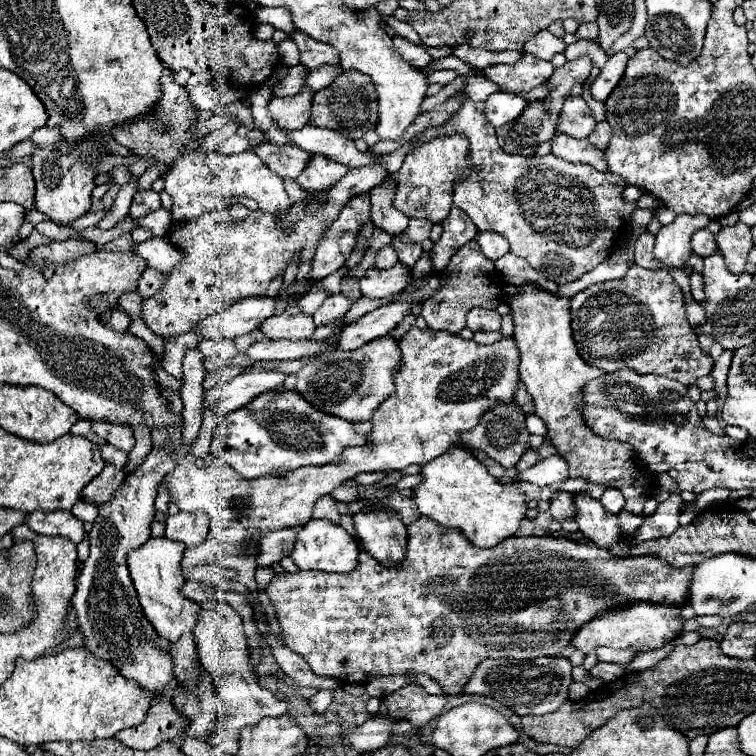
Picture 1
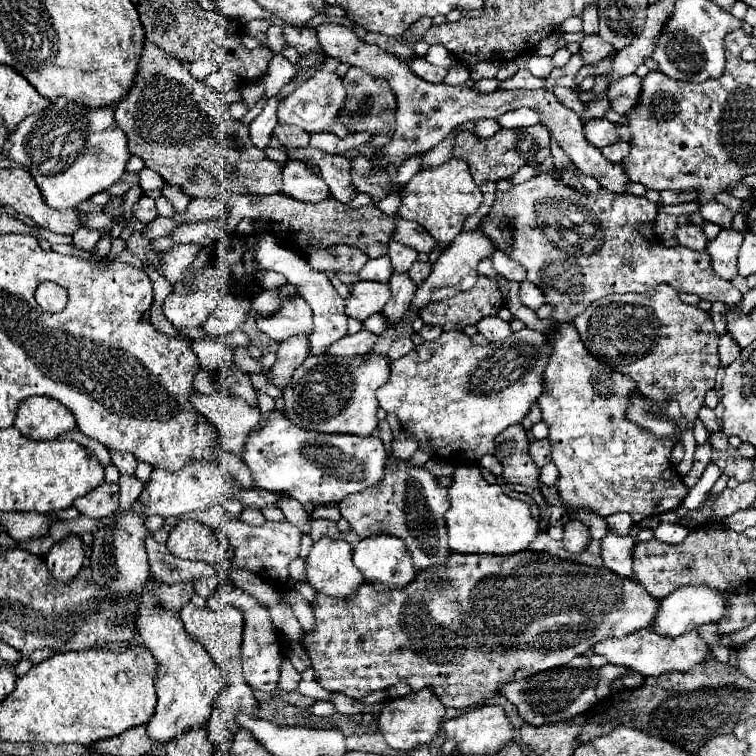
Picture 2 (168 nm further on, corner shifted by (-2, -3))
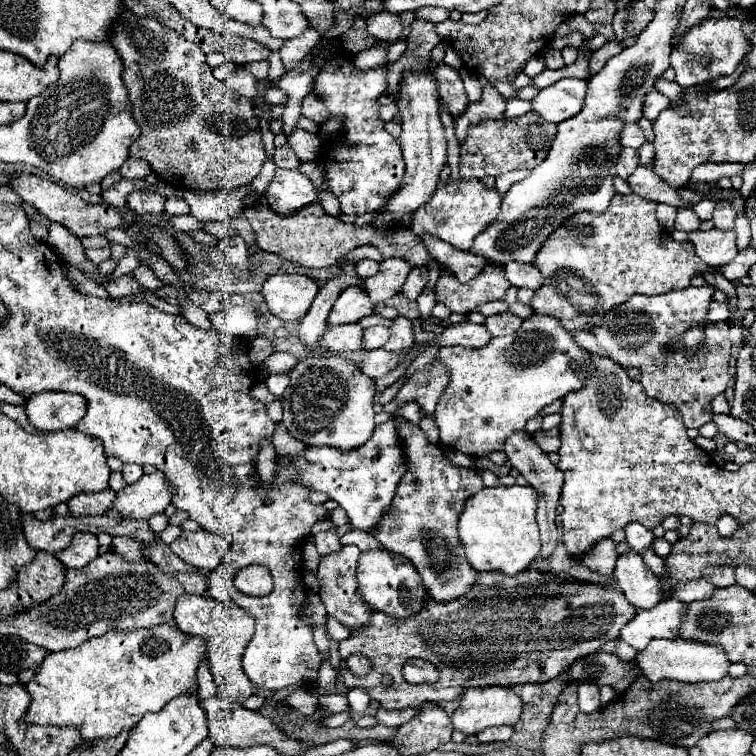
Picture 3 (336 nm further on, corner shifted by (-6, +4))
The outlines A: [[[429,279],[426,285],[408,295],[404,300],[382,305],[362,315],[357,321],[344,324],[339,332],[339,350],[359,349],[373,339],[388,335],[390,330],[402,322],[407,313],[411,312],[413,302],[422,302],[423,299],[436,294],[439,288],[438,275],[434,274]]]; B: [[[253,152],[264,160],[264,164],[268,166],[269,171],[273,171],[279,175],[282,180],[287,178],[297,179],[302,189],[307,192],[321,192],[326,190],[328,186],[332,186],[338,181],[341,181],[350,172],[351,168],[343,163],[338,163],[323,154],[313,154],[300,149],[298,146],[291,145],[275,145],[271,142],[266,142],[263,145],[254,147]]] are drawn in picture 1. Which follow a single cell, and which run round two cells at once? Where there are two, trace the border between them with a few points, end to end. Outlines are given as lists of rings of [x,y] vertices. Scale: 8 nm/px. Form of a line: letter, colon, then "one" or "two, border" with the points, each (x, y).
A: one
B: two, border (313, 154), (310, 162), (297, 178)

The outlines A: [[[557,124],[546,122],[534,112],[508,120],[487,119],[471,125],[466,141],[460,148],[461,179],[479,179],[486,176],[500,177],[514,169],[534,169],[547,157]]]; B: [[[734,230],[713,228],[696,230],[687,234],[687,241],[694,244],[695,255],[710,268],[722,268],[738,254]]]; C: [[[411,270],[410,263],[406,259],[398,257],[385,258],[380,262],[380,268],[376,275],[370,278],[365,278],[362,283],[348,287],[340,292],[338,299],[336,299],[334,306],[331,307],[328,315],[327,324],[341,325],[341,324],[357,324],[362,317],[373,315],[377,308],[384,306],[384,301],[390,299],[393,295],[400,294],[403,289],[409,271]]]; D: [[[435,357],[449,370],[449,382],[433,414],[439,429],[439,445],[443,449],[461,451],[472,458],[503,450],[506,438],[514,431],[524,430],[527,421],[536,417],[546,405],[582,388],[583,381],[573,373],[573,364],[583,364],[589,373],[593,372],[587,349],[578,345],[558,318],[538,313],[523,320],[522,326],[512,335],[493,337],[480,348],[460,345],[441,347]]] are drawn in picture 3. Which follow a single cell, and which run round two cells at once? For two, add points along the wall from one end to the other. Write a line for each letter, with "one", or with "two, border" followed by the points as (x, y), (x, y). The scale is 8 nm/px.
A: one
B: one
C: two, border (361, 283), (360, 285), (376, 308)
D: one

